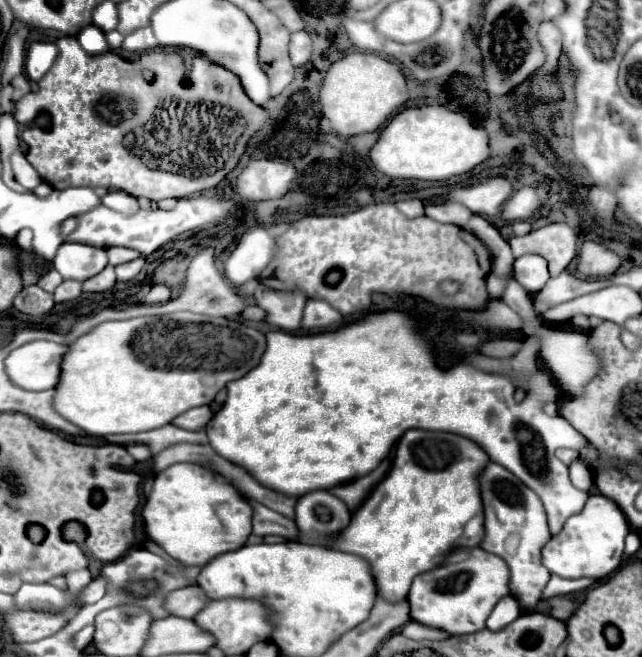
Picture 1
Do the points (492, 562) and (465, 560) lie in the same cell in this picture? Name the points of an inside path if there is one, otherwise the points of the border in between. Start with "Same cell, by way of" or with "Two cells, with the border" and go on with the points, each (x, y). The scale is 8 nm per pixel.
Same cell, by way of (479, 567)

